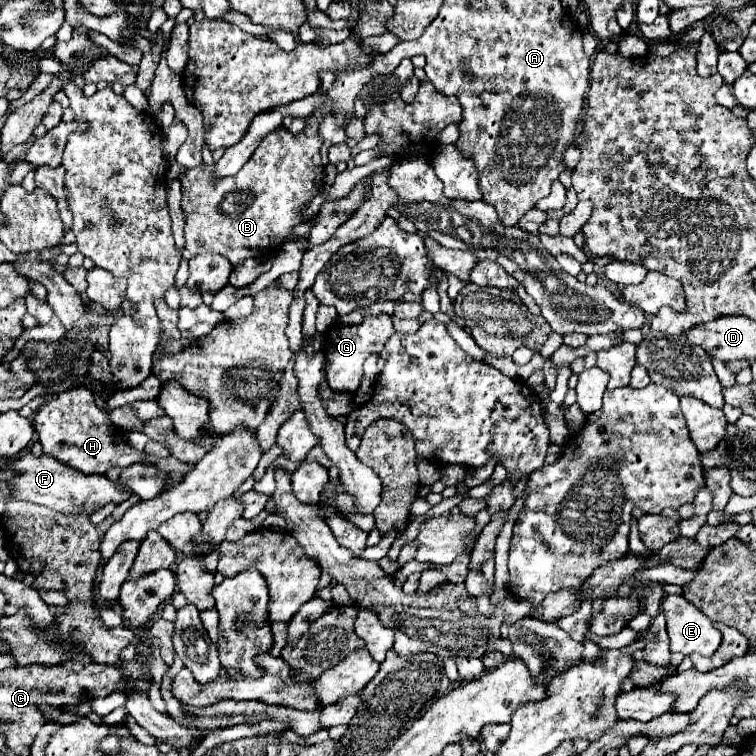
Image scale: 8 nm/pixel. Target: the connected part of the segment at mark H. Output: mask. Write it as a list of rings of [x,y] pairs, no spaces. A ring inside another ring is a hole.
[[[85,385],[51,395],[45,405],[35,413],[33,425],[45,453],[57,457],[57,461],[65,461],[65,465],[79,469],[87,475],[105,473],[111,467],[149,463],[147,453],[133,449],[125,441],[125,435],[109,421],[109,415],[95,405],[91,389]]]

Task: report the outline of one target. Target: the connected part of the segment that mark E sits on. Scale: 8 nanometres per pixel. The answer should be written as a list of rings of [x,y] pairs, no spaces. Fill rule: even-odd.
[[[665,595],[661,609],[667,621],[671,653],[699,653],[711,657],[717,651],[721,645],[721,633],[713,627],[713,621],[685,597]]]

